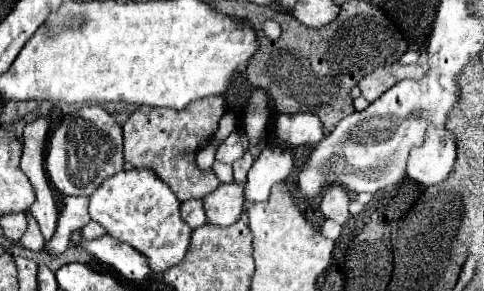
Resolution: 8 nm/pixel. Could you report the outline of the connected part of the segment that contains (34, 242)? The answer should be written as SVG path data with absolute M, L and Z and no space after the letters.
M26 210L24 212L26 218L28 218L28 228L26 228L26 234L20 238L20 244L28 250L40 250L42 244L44 244L44 238L40 234L40 228L38 228L38 222L32 218L32 214Z

